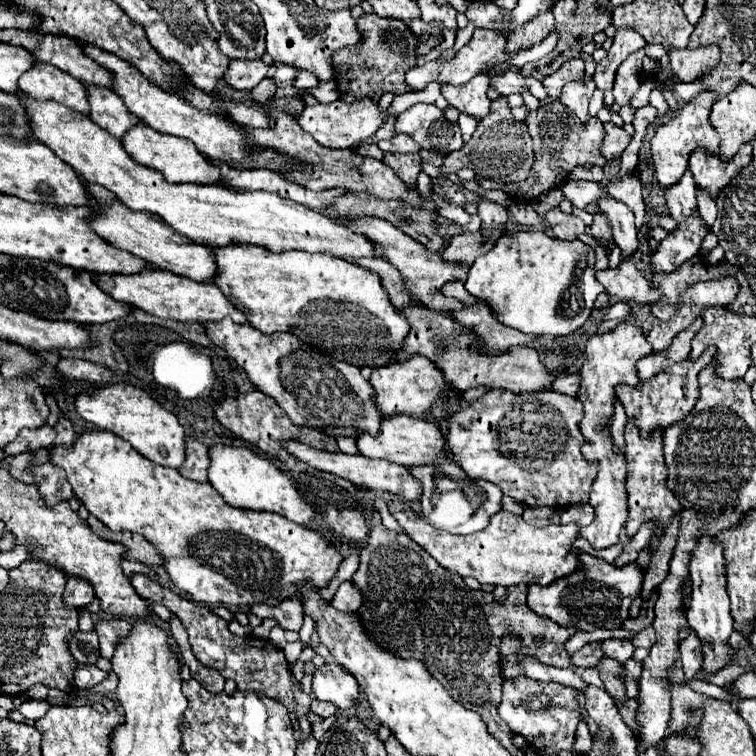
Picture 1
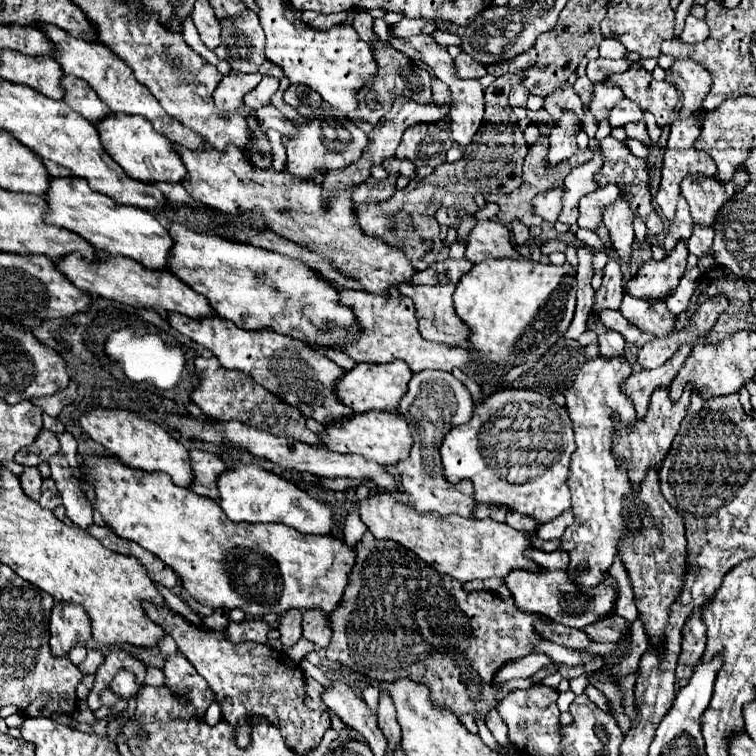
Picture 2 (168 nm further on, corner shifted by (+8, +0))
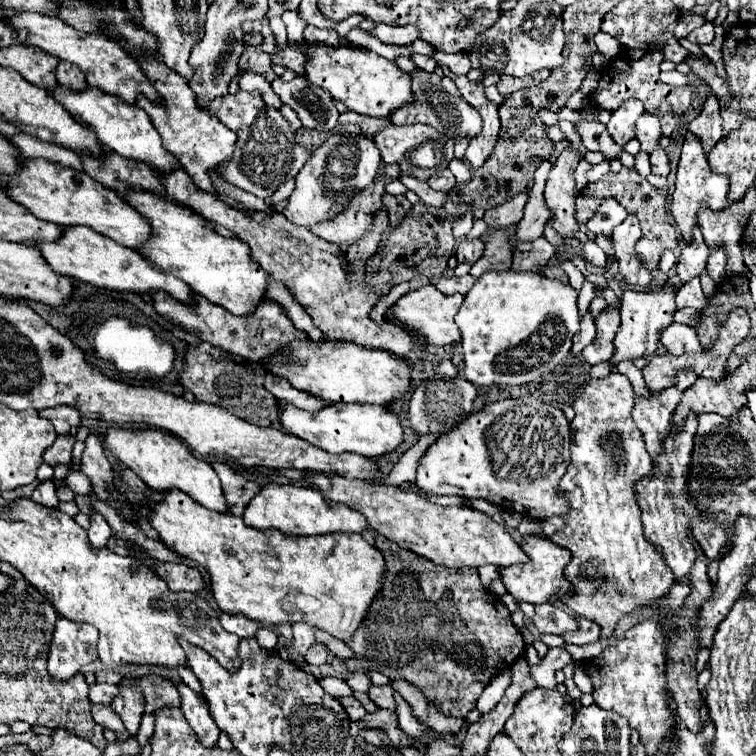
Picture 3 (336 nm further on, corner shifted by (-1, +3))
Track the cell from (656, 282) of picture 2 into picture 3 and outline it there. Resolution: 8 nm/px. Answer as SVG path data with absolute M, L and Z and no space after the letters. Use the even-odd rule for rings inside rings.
M665 286L657 292L633 292L627 290L621 298L621 326L615 336L615 354L609 360L611 366L617 366L623 360L637 360L637 358L649 358L655 354L661 332L671 324L673 312L677 310L675 306L675 288Z

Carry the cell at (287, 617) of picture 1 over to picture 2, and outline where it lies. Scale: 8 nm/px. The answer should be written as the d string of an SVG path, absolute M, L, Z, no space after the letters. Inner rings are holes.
M290 609L290 611L284 611L280 617L278 617L278 631L280 631L280 641L284 645L284 651L290 649L298 639L300 639L300 623L302 623L302 611L298 609Z

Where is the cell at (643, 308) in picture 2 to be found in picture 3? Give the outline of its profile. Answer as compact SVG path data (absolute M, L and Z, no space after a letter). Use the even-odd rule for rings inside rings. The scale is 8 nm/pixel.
M673 322L663 330L661 336L661 344L665 346L665 350L673 356L681 356L681 354L689 354L689 352L699 352L701 344L699 344L699 336L693 328Z

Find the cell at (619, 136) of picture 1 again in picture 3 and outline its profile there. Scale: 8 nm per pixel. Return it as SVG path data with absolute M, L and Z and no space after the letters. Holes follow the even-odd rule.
M623 168L619 174L605 174L597 186L593 190L581 190L579 196L577 196L577 222L579 224L585 224L589 218L593 218L593 214L597 212L597 208L601 206L603 200L607 198L615 198L625 210L627 214L631 216L637 216L639 222L641 222L641 230L643 230L643 236L639 238L637 246L635 246L635 252L639 254L643 266L647 266L649 270L655 270L657 264L659 264L659 258L665 250L675 250L679 246L677 242L677 230L675 226L671 226L671 220L667 216L667 208L665 208L665 190L655 190L645 178L641 178L637 174L637 170L629 170L629 168Z

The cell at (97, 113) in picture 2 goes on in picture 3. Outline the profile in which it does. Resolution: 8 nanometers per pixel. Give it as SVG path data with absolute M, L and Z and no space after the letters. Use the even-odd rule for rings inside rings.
M61 60L61 62L57 64L55 78L57 78L59 84L69 86L69 88L75 88L75 90L81 90L83 86L87 86L85 76L83 76L83 72L79 70L79 66L75 66L75 64L67 64L65 60Z

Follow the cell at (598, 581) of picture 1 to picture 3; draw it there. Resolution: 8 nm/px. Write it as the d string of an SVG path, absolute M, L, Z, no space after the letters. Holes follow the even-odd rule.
M533 534L525 536L521 540L521 548L529 556L529 562L517 564L517 566L507 566L507 568L497 568L507 592L515 600L525 600L529 604L543 604L549 598L563 600L563 598L571 596L571 584L567 584L567 580L563 576L563 568L567 566L567 556L571 554L571 552L567 552L567 548L557 546L551 540L539 538Z

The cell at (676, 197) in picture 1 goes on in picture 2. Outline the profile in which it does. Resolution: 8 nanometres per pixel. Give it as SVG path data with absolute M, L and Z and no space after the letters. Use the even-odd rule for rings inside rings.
M680 195L676 215L670 221L670 227L668 227L668 233L662 241L662 245L666 251L672 251L674 245L678 243L678 239L688 239L690 235L692 235L692 217L690 217L690 211L686 207L686 199Z

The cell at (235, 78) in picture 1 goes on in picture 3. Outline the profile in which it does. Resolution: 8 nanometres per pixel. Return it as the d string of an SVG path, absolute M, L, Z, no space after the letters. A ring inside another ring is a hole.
M239 90L235 96L229 94L225 98L219 98L209 104L209 114L237 134L231 160L219 166L221 176L227 182L259 198L267 200L283 182L297 176L303 164L311 158L311 150L297 144L295 130L291 128L291 124L281 116L279 110L275 108L269 110L267 104L261 100L259 92Z

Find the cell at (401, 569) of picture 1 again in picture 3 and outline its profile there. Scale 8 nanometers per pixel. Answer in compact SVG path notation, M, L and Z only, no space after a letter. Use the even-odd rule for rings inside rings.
M379 542L377 546L381 548L381 552L383 552L383 556L385 556L385 564L387 564L387 570L389 570L389 572L387 572L385 578L383 578L383 588L381 588L379 596L373 600L371 610L369 610L365 622L359 626L359 632L355 632L353 640L349 642L349 646L351 646L351 648L355 650L355 654L357 654L357 660L345 660L347 670L349 670L349 672L377 670L377 672L381 672L381 674L385 674L385 676L403 676L403 678L411 680L415 686L423 688L423 692L425 692L431 700L435 700L435 702L439 704L439 708L441 708L443 712L447 712L447 716L465 718L467 712L471 712L471 710L475 708L477 698L481 696L481 692L485 690L485 686L487 686L497 674L501 674L503 670L509 670L509 668L517 662L517 658L521 658L521 654L523 654L523 650L525 650L525 642L523 642L523 636L521 636L519 628L511 622L511 614L509 614L509 610L505 608L505 604L503 604L495 594L485 592L485 588L483 588L483 584L481 584L479 574L477 574L475 568L457 568L457 570L453 570L453 568L447 568L447 566L433 564L431 560L421 558L421 556L415 556L413 552L407 552L407 550L403 550L403 548L399 548L397 552L393 552L389 542Z

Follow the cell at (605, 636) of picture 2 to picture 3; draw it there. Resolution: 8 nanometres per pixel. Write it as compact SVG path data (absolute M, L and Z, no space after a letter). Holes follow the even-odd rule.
M577 618L577 624L581 626L581 630L567 632L567 636L561 634L561 638L565 642L571 642L571 644L591 644L591 642L597 642L599 626L595 626L595 622L587 620L587 618Z

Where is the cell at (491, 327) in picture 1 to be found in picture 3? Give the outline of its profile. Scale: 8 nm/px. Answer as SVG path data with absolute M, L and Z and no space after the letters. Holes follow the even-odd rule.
M429 284L429 286L423 286L419 290L411 290L405 296L401 296L385 316L387 316L387 320L395 320L397 324L401 324L405 330L419 334L419 336L425 336L427 346L447 346L447 344L461 340L457 324L455 324L455 314L461 304L463 304L461 294L445 296L435 286Z

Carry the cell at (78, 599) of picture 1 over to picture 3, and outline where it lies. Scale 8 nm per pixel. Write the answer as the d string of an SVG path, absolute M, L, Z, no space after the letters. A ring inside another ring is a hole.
M59 618L55 624L47 672L53 682L67 682L79 674L85 664L97 658L97 632L91 624L71 624Z

